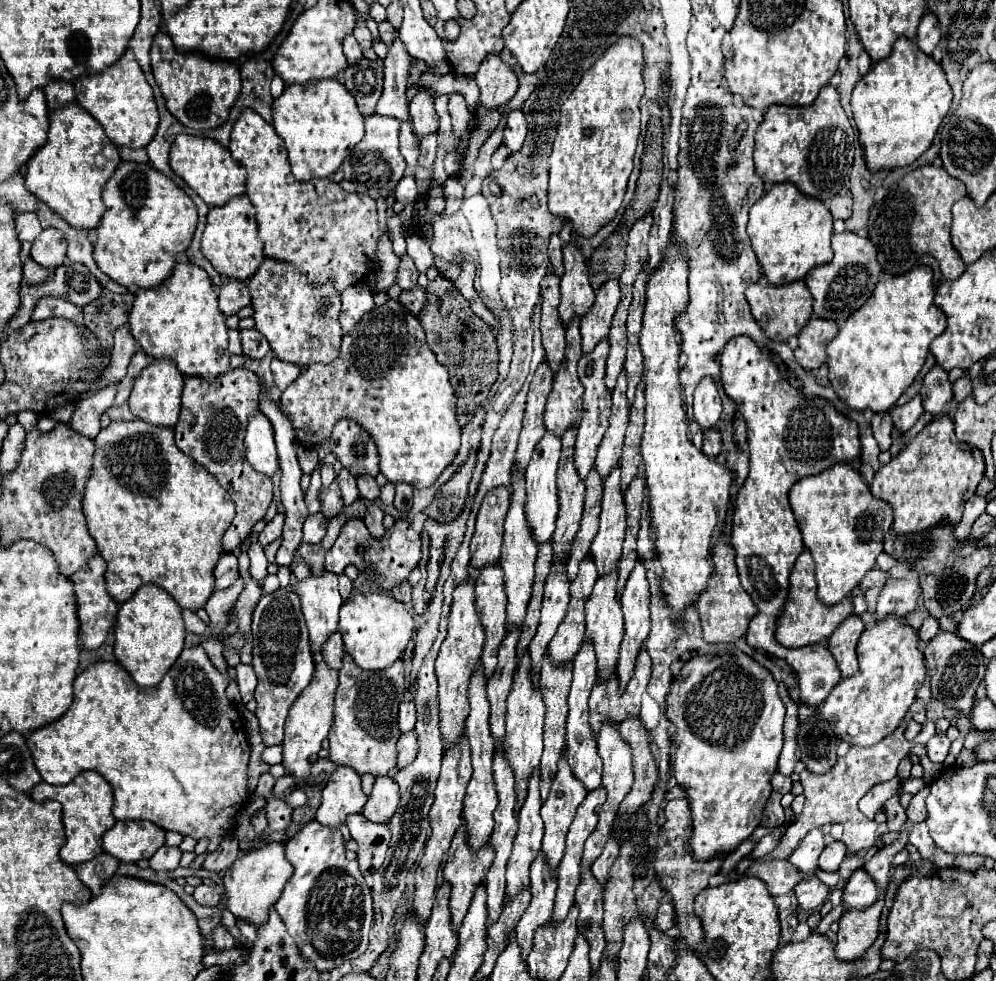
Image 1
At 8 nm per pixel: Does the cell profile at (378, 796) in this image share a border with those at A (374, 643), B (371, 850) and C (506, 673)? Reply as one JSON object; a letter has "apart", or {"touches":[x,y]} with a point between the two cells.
{"A":"apart","B":{"touches":[371,820]},"C":"apart"}

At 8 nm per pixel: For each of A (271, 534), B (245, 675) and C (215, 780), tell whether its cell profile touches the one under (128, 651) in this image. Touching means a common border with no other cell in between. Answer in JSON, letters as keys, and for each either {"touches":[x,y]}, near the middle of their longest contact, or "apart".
{"A":"apart","B":"apart","C":{"touches":[149,686]}}

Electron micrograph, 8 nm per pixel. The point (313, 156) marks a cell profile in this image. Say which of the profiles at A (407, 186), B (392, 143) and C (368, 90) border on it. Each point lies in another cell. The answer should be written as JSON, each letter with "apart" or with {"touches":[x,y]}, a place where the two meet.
{"A":"apart","B":{"touches":[356,143]},"C":{"touches":[354,100]}}

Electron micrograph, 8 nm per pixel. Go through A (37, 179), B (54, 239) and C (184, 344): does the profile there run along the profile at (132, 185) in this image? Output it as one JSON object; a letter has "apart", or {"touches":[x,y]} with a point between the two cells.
{"A":{"touches":[102,193]},"B":"apart","C":{"touches":[165,280]}}

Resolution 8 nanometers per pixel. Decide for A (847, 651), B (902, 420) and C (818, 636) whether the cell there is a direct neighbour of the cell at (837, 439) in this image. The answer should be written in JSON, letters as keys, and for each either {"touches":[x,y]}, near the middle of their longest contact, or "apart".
{"A":{"touches":[834,660]},"B":"apart","C":{"touches":[782,609]}}

